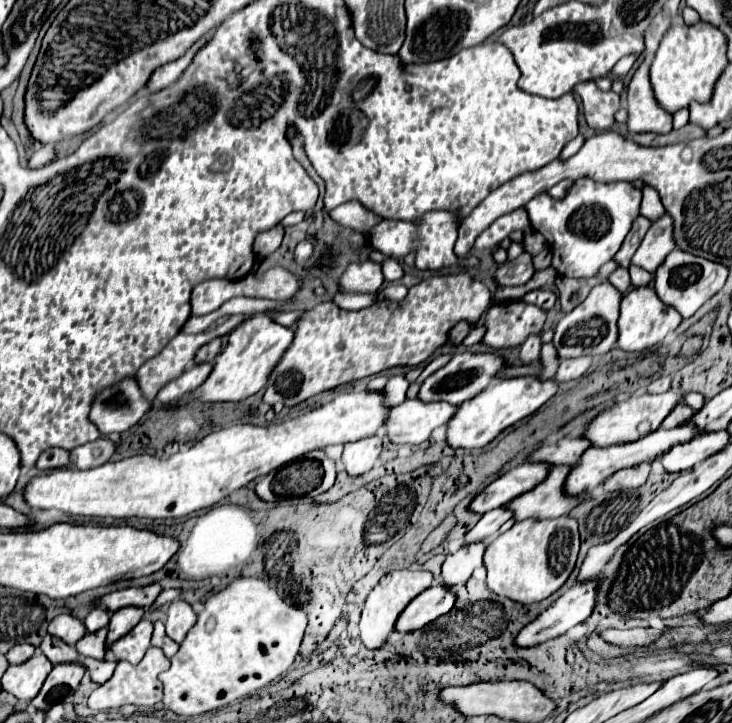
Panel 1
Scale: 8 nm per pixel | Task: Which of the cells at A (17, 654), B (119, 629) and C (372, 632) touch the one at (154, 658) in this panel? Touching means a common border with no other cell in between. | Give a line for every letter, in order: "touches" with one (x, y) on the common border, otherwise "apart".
A: apart
B: apart
C: apart

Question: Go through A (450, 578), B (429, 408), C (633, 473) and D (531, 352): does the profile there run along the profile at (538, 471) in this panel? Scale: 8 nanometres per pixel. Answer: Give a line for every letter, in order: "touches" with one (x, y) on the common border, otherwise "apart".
A: apart
B: apart
C: apart
D: apart

